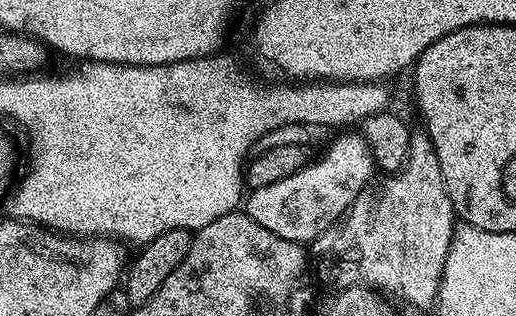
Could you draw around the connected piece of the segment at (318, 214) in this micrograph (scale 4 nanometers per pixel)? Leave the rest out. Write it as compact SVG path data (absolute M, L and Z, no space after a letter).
M355 130L344 132L347 133L337 137L316 160L314 157L304 168L297 170L297 174L289 174L289 178L281 178L273 182L273 186L250 189L245 200L247 216L253 218L253 222L265 226L265 230L273 230L277 238L285 238L304 246L310 245L310 240L317 239L322 232L330 233L346 217L351 203L370 185L367 183L371 180L371 172L376 171L375 159L371 157L371 151L362 134Z

